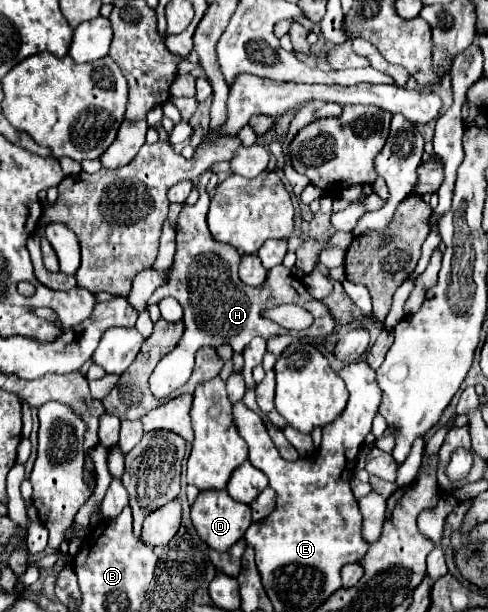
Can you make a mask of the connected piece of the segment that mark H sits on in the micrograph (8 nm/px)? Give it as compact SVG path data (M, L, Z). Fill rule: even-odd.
M210 168L203 173L199 180L199 200L195 206L185 206L179 214L177 220L177 252L175 252L175 262L173 262L173 270L167 276L167 282L163 286L159 286L153 296L149 298L149 304L157 304L161 298L171 296L175 298L181 306L183 306L183 326L185 332L181 336L181 342L177 344L175 350L171 350L153 370L151 378L149 378L149 388L151 394L157 400L165 400L169 398L169 394L181 386L187 384L191 372L193 372L193 356L199 348L203 346L221 346L221 344L229 344L233 348L233 352L243 352L243 348L255 338L255 336L263 336L263 338L271 338L277 334L289 334L295 338L325 338L333 332L335 322L327 310L325 304L321 304L319 300L315 300L305 284L283 264L275 266L273 270L269 270L269 280L259 286L247 286L239 280L237 268L239 268L239 254L237 250L233 250L233 246L225 246L217 240L213 240L213 236L209 234L207 228L207 208L209 208L209 194L205 190L207 184L213 174ZM279 304L297 304L305 310L309 310L313 314L313 324L303 330L303 332L295 332L295 330L287 330L281 328L279 324L275 324L273 320L269 320L263 312L267 308L279 306Z

